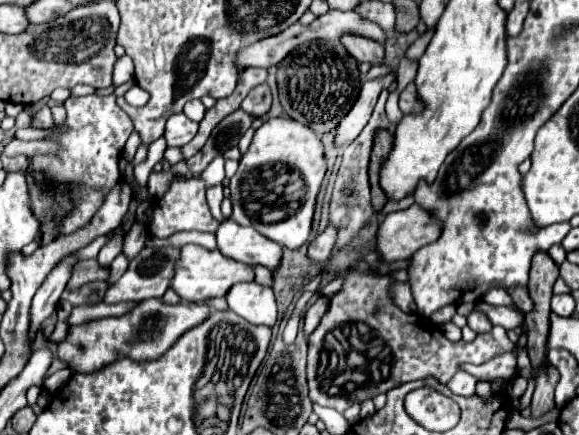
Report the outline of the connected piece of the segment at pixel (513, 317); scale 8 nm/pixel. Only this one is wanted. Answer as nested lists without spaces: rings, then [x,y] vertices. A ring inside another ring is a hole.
[[[478,304],[476,310],[484,310],[484,314],[490,318],[492,324],[502,326],[506,330],[514,330],[524,322],[524,312],[512,304],[512,306],[490,306],[490,304]]]

